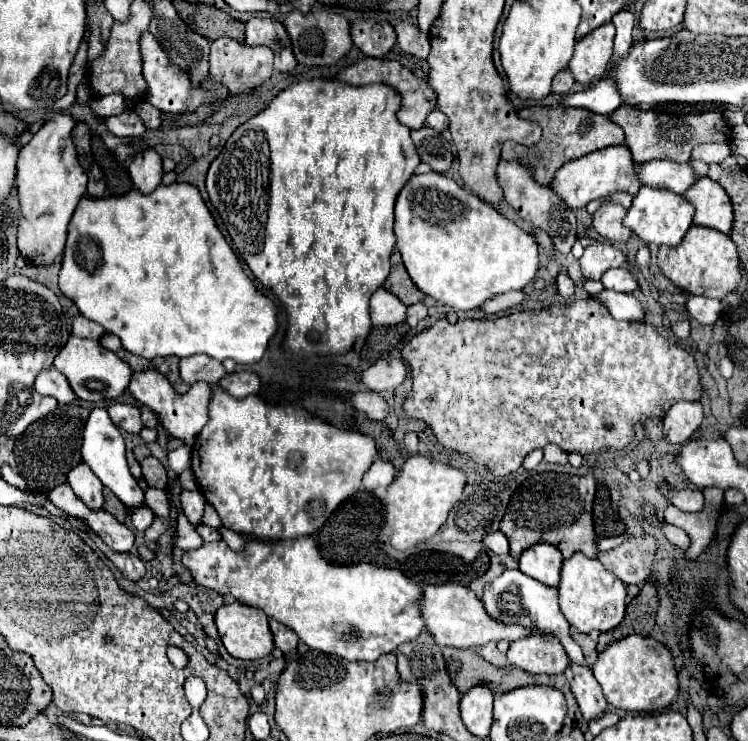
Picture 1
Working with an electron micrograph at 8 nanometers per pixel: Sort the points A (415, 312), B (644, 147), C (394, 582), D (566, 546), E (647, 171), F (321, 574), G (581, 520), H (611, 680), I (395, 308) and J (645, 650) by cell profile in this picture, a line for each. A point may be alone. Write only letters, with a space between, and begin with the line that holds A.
A
B
C F
D G
E
H J
I

